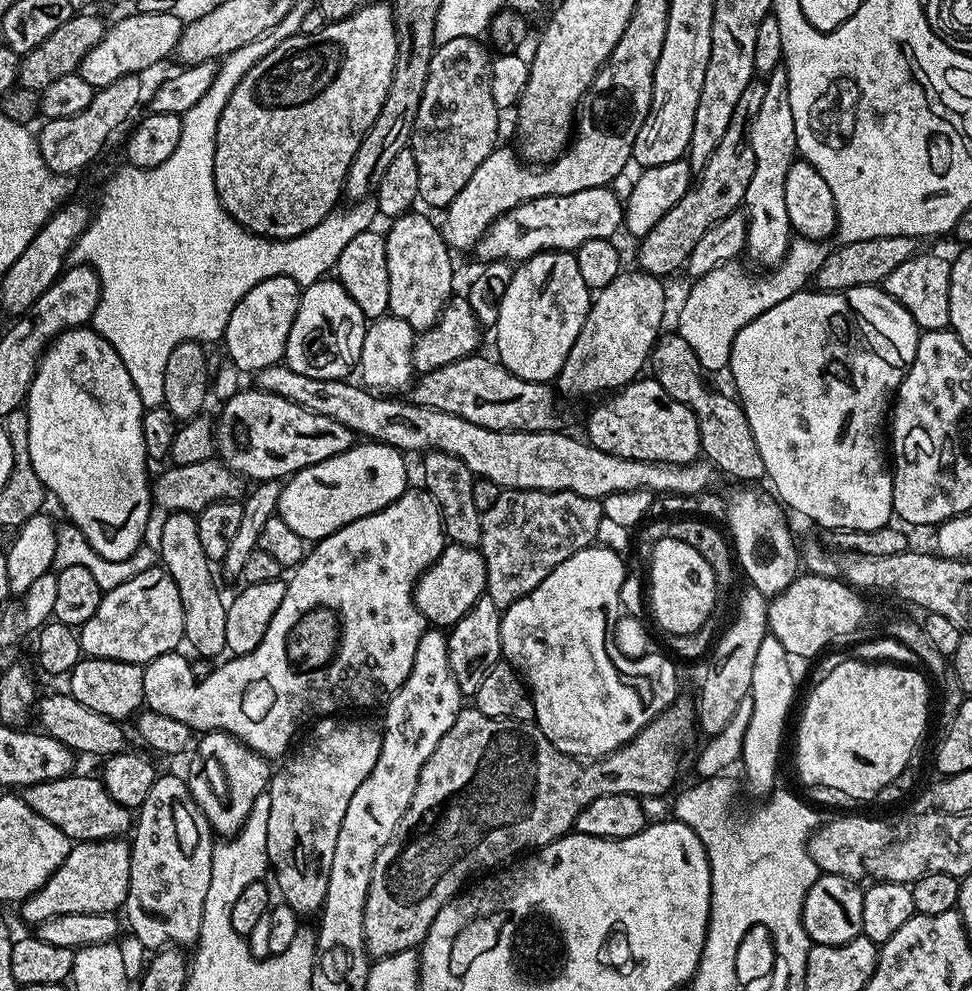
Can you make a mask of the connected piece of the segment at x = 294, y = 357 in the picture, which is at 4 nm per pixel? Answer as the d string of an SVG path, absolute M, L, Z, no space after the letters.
M325 278L314 282L300 293L298 314L294 314L294 326L290 326L290 338L286 338L283 363L294 370L294 374L306 374L306 378L343 380L351 377L359 365L367 329L366 317L358 302L350 298L339 280Z

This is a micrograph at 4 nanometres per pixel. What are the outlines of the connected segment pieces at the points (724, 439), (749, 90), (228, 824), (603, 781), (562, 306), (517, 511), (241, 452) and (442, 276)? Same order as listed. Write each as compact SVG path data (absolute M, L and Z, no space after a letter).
M678 334L661 335L652 348L650 357L651 375L678 402L682 402L698 417L698 434L703 459L716 469L717 473L733 476L740 482L760 482L765 479L762 454L758 454L758 442L754 442L754 433L750 431L750 422L746 422L744 407L739 399L727 400L720 392L711 392L704 385L706 373L698 362L698 354L690 350L690 342Z
M753 78L746 86L746 90L742 90L742 94L738 97L738 106L734 106L734 115L730 117L730 126L726 126L726 134L722 134L722 142L718 142L718 146L714 149L714 154L710 154L706 166L699 169L692 187L688 189L688 193L680 199L678 206L673 206L657 222L654 230L650 230L650 234L639 237L639 271L648 272L652 276L661 278L668 278L671 272L676 272L679 268L681 271L687 265L688 255L692 253L694 246L698 246L698 238L702 238L702 234L706 234L706 230L710 230L710 226L722 222L730 214L741 211L746 198L746 186L750 186L750 178L754 175L754 146L750 146L748 131L750 130L750 122L754 122L754 114L758 114L758 106L762 106L762 98L766 94L764 85L765 81L763 79Z
M206 732L199 740L192 765L186 771L188 789L213 833L220 838L235 837L247 821L254 800L270 783L269 761L229 732Z
M680 698L673 702L665 712L658 713L629 744L622 745L609 756L592 758L585 762L583 759L567 756L565 752L558 750L558 746L554 746L554 742L550 742L550 738L546 738L546 734L542 734L542 730L534 722L499 720L482 714L475 706L461 707L458 718L454 718L454 726L450 726L450 730L446 730L442 742L438 742L438 746L434 746L434 754L430 754L430 758L426 758L426 766L422 766L422 774L418 778L418 786L414 790L414 798L410 798L410 806L406 810L406 814L402 814L390 842L386 842L386 846L382 846L382 850L378 850L378 858L374 858L374 870L370 874L370 890L364 911L364 941L368 947L369 957L379 958L398 954L402 950L419 949L420 945L424 943L434 918L438 918L438 910L442 910L442 906L446 906L458 895L461 889L473 879L471 876L475 872L484 874L489 870L499 869L501 866L507 865L513 858L519 857L529 850L542 849L550 842L567 836L569 832L573 831L578 814L582 814L582 810L586 810L586 806L590 806L590 802L594 802L594 798L602 798L606 794L626 794L643 798L671 793L673 791L672 783L676 780L676 771L680 768L680 755L683 754L684 747L695 736L698 736L696 709L689 701L687 704L683 698Z
M575 251L539 252L530 259L515 265L510 286L506 286L506 294L500 296L500 309L494 325L496 332L495 355L500 365L510 374L530 382L552 382L562 370L566 362L566 354L570 354L570 346L582 334L582 326L586 322L588 309L592 307L593 293L586 286L582 274L578 271Z
M505 488L495 499L494 506L480 513L482 534L479 549L486 562L486 594L500 609L509 608L518 598L530 594L552 568L556 568L566 558L578 554L578 550L591 548L597 543L596 535L600 532L600 524L605 523L603 503L594 498L586 498L573 492L539 492L530 490L523 492L517 488Z
M255 386L239 390L232 398L223 401L220 417L215 417L216 450L219 459L225 466L245 481L279 480L301 472L306 466L314 466L318 462L326 462L326 458L334 458L354 443L354 434L342 422L334 422L334 418L326 418L322 414L314 414L286 398L278 398L278 394L270 394Z
M409 210L397 216L386 231L386 274L390 278L388 312L410 322L410 326L423 330L434 326L444 312L444 305L452 299L452 256L444 233L428 216Z

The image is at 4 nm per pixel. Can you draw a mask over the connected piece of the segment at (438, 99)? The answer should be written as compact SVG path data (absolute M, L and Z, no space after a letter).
M470 36L455 38L433 51L426 90L422 90L422 102L412 123L410 147L414 162L418 162L419 199L439 210L447 209L448 204L458 198L458 193L462 191L462 186L466 186L466 182L470 182L474 170L478 170L478 166L482 166L482 162L486 162L486 158L498 146L496 135L500 132L502 109L494 106L494 94L490 94L492 62L490 52L480 42Z

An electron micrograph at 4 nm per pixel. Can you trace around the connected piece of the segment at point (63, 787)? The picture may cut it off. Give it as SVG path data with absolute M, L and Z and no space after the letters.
M73 774L54 778L50 782L38 782L23 789L22 799L26 806L30 806L30 810L34 810L34 814L42 814L42 818L46 818L50 826L58 826L58 830L62 830L69 841L115 840L123 837L132 826L131 811L114 802L114 798L110 798L104 788L104 781L92 776Z

